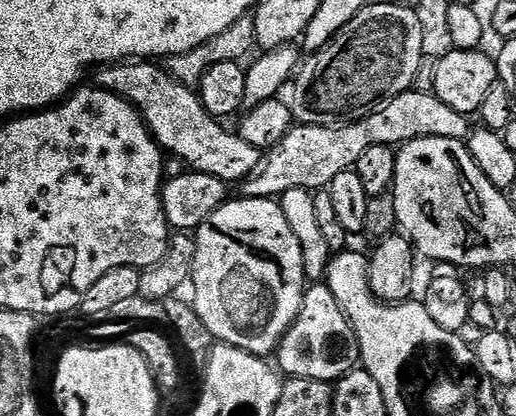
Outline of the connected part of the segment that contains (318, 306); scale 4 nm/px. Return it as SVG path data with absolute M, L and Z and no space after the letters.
M325 284L306 287L301 312L279 341L278 358L278 369L287 378L308 378L332 384L360 365L357 336L345 312L341 312L337 296L333 296L333 292Z

